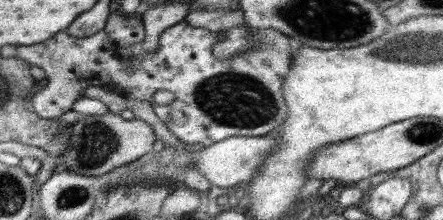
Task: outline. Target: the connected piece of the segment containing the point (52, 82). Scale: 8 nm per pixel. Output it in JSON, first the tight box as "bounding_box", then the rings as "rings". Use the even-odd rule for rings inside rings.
{"bounding_box":[17,22,291,146],"rings":[[[179,22],[165,28],[159,38],[157,51],[153,55],[141,56],[131,67],[125,67],[119,63],[115,43],[101,30],[91,37],[71,37],[65,31],[57,33],[51,39],[39,43],[39,45],[27,45],[17,47],[17,57],[29,61],[30,65],[37,66],[47,75],[48,84],[37,92],[32,93],[33,113],[41,119],[61,118],[72,109],[72,105],[81,98],[83,91],[89,86],[100,86],[109,92],[119,94],[133,100],[152,102],[153,111],[157,117],[167,125],[169,131],[180,139],[182,143],[201,143],[208,146],[212,143],[233,136],[265,136],[273,129],[280,129],[287,116],[287,104],[281,93],[283,78],[289,72],[291,66],[291,39],[280,31],[267,28],[255,29],[250,27],[252,47],[239,56],[229,57],[227,60],[219,60],[213,56],[213,44],[224,38],[224,32],[214,32],[202,27],[191,27],[187,22]],[[159,90],[167,90],[175,95],[175,100],[168,105],[153,103],[153,94]]]}

